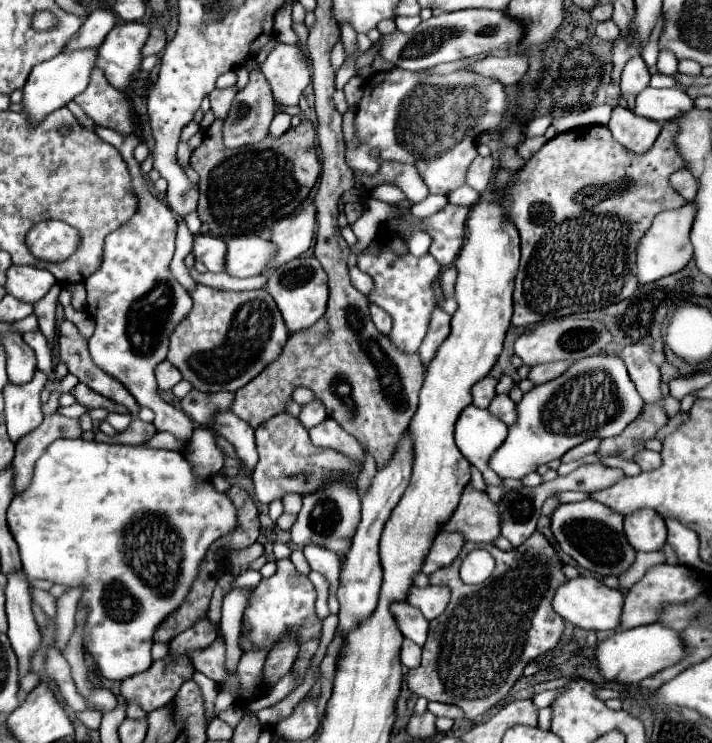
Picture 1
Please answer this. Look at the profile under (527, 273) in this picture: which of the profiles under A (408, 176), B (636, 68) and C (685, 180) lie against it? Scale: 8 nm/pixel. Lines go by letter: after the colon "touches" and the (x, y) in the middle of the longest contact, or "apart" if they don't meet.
A: apart
B: apart
C: touches (674, 189)

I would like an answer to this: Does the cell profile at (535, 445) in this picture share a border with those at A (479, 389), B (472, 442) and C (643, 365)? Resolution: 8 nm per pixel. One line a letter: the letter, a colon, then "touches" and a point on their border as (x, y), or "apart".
A: apart
B: touches (495, 452)
C: touches (630, 378)

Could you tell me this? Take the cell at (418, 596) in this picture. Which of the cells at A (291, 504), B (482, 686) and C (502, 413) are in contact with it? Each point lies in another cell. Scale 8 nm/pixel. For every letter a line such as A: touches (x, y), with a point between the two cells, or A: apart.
A: apart
B: touches (449, 598)
C: apart

